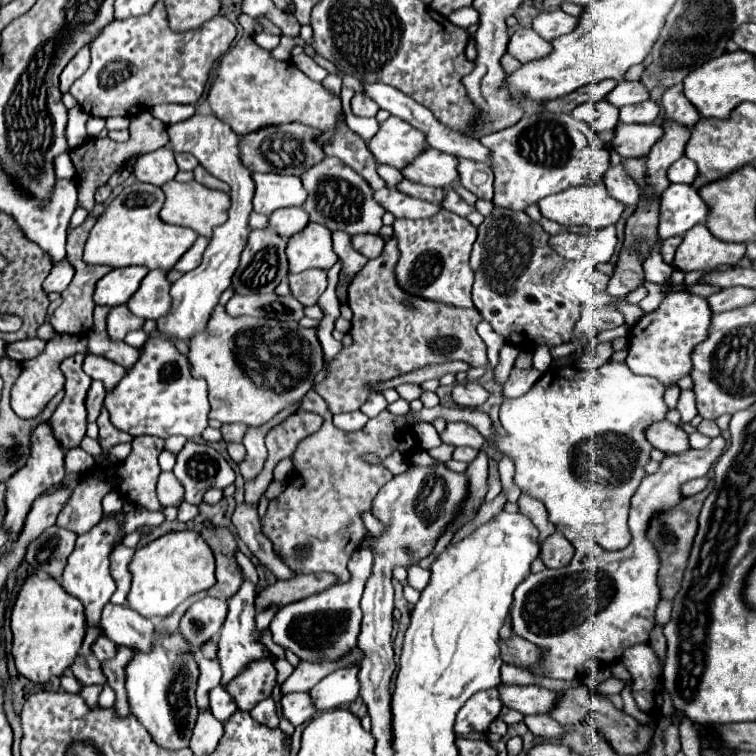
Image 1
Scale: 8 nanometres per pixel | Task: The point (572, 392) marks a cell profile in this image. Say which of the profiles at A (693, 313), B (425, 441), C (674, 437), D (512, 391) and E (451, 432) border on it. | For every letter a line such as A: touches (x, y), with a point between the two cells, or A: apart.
A: touches (644, 375)
B: touches (421, 422)
C: touches (646, 432)
D: touches (526, 392)
E: touches (470, 425)

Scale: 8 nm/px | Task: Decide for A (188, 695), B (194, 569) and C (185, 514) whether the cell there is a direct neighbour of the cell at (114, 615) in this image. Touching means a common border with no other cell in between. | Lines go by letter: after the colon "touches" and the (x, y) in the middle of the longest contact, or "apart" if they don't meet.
A: touches (151, 649)
B: touches (138, 612)
C: apart

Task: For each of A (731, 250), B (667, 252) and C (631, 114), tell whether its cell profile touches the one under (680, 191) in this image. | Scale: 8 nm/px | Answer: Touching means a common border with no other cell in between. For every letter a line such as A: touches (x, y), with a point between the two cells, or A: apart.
A: touches (693, 227)
B: touches (669, 237)
C: apart

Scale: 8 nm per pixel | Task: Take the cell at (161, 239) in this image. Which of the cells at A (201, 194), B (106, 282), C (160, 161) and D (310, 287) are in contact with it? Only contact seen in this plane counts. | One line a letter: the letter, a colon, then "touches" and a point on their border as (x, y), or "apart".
A: touches (171, 223)
B: touches (132, 265)
C: touches (147, 183)
D: apart

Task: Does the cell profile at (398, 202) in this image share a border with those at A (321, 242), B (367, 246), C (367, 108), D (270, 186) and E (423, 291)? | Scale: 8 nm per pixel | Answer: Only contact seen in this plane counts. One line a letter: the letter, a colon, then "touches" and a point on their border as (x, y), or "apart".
A: apart
B: apart
C: apart
D: apart
E: touches (419, 218)

